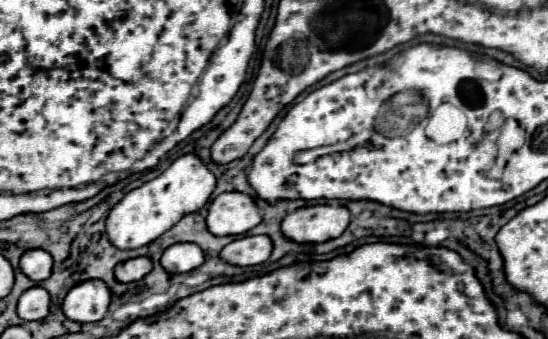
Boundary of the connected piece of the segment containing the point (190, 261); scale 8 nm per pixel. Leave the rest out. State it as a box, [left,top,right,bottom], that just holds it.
[161,243,203,273]

